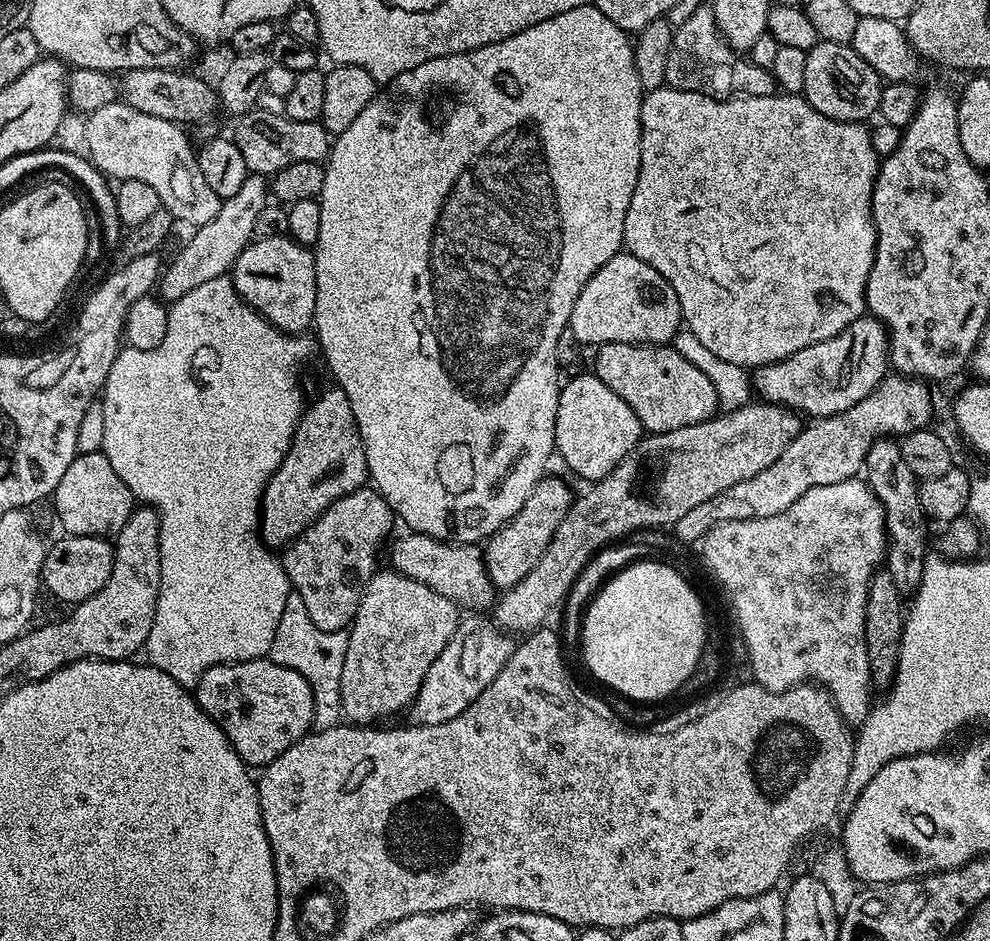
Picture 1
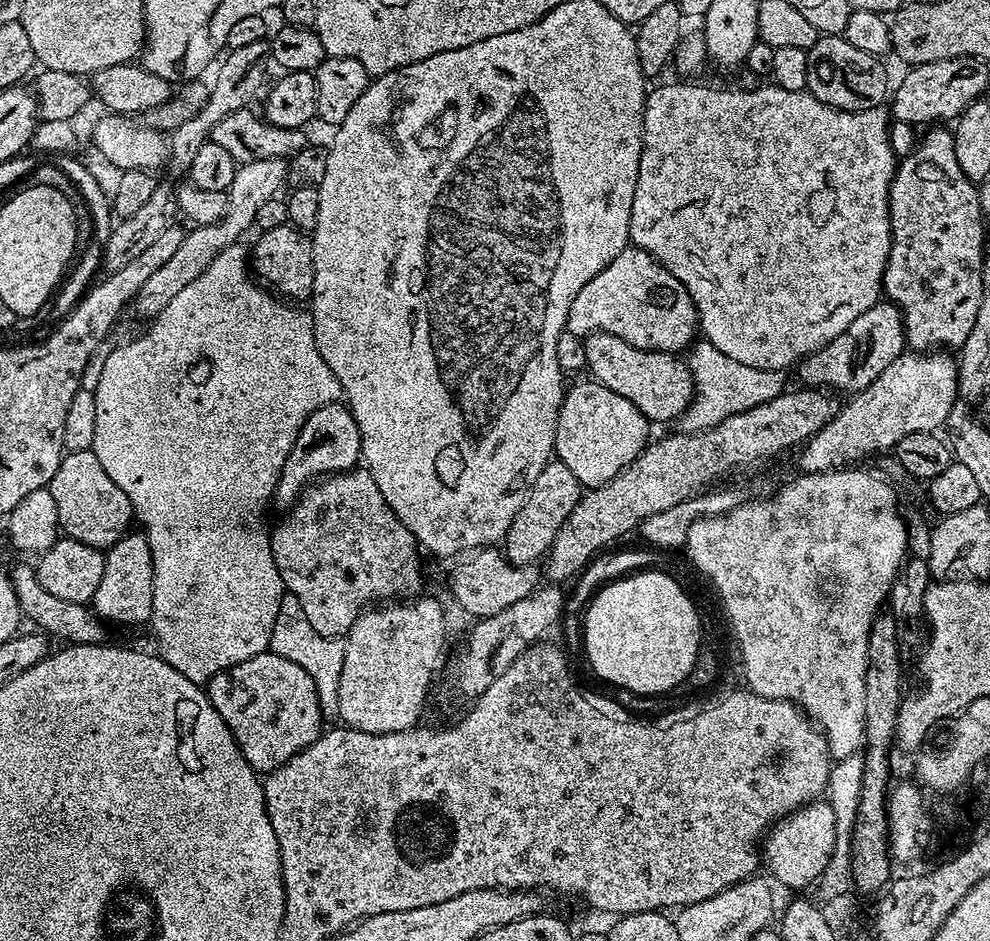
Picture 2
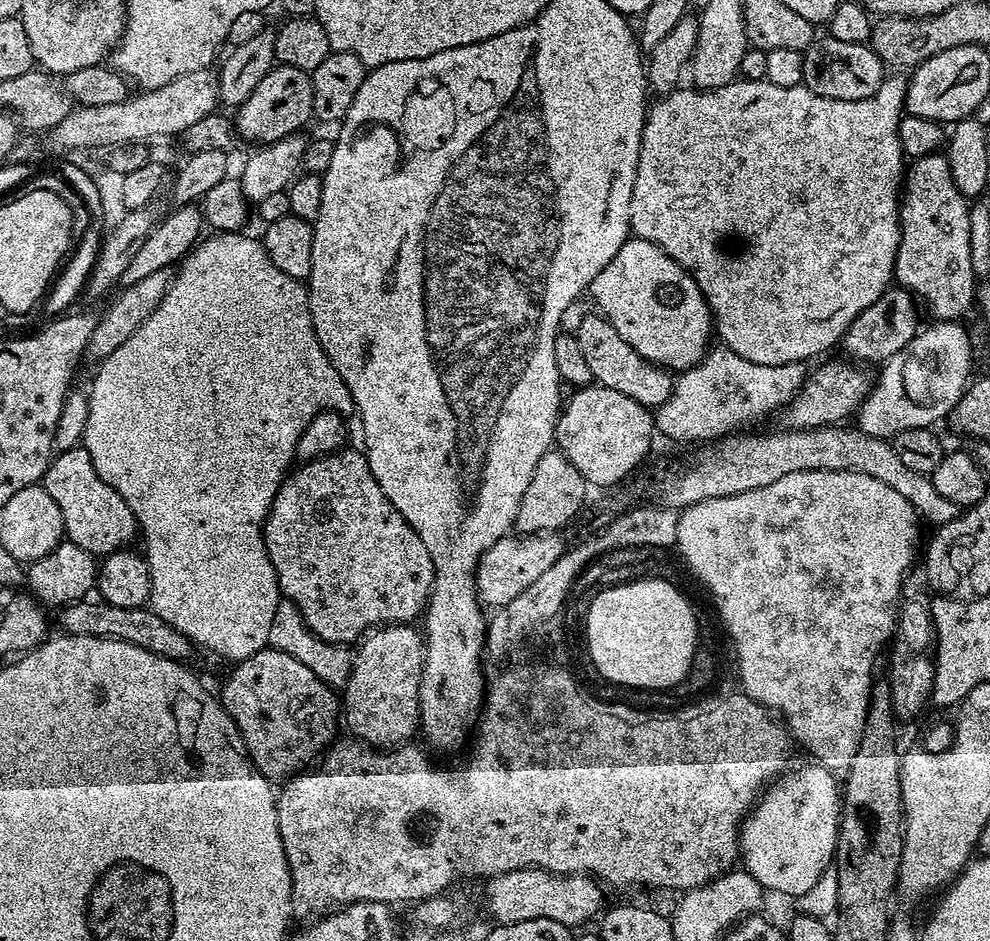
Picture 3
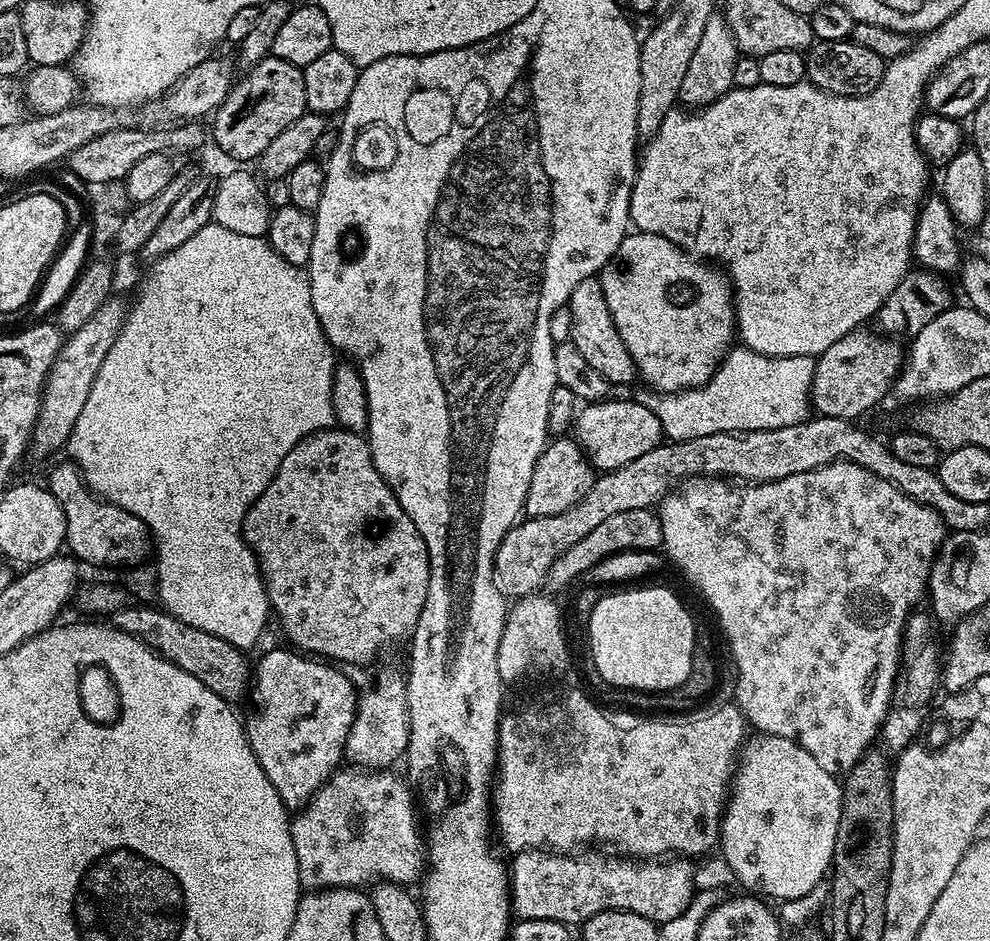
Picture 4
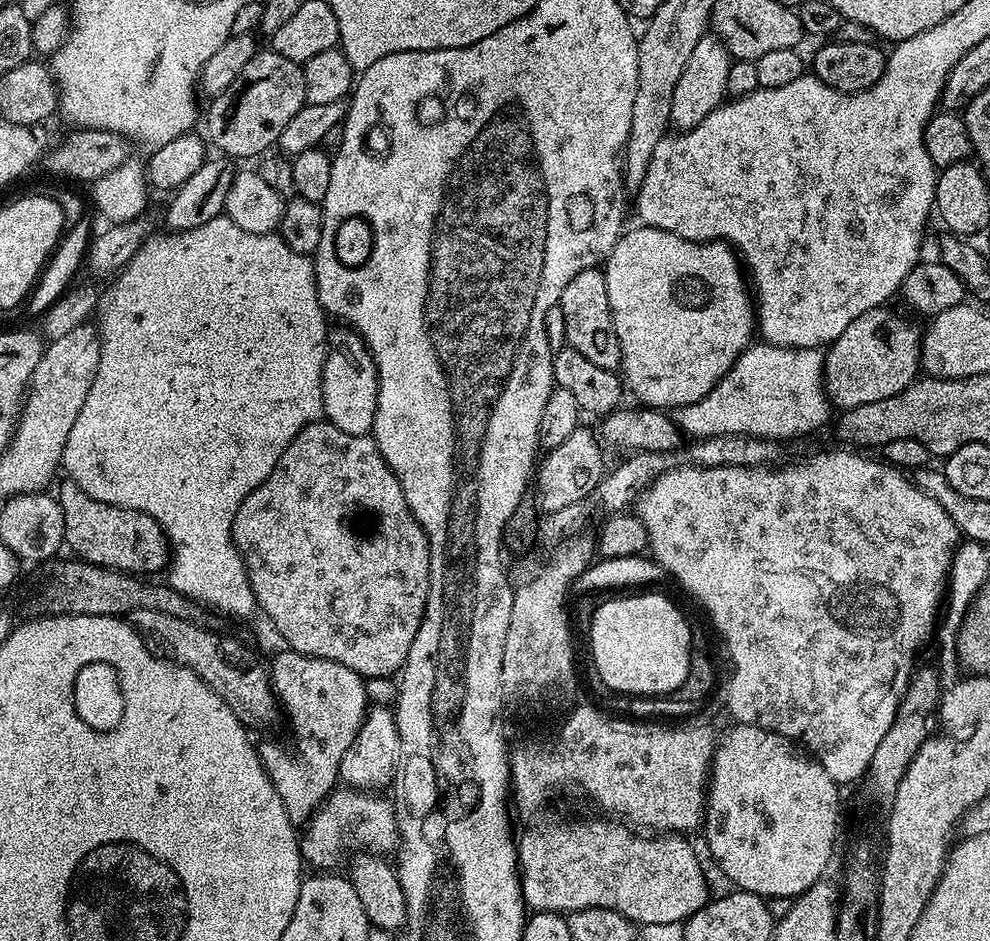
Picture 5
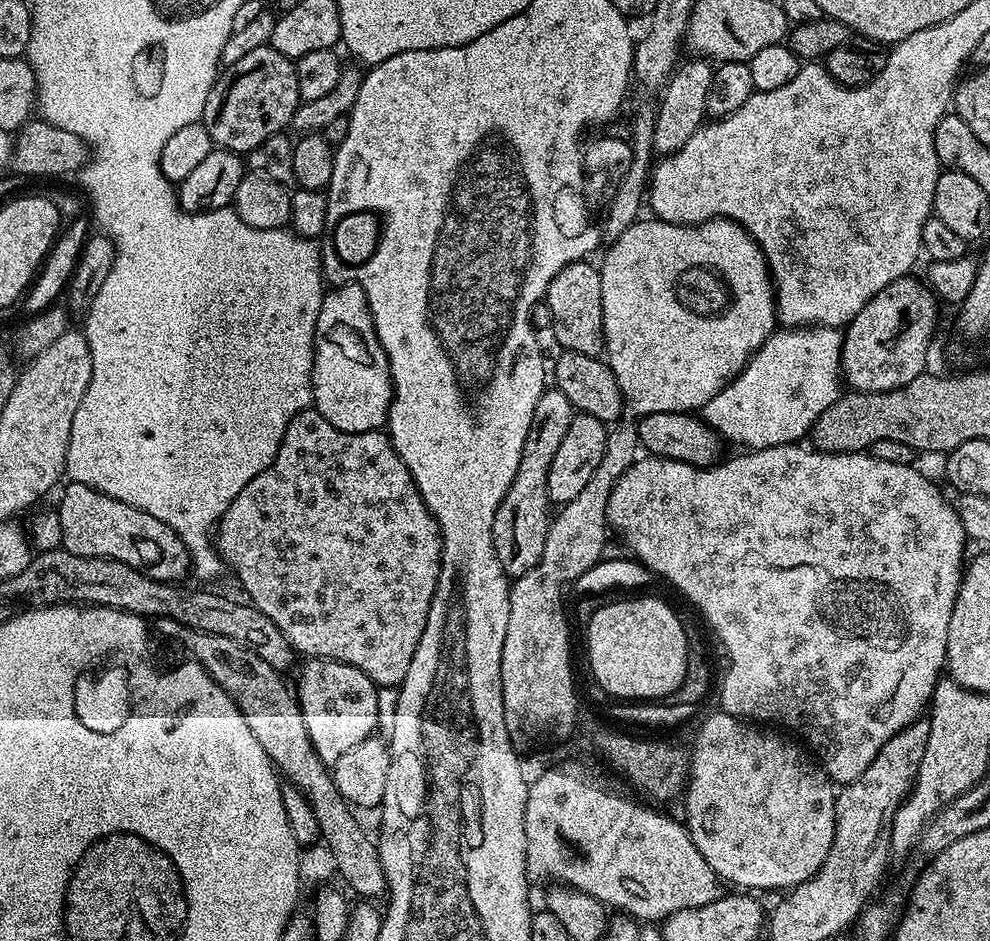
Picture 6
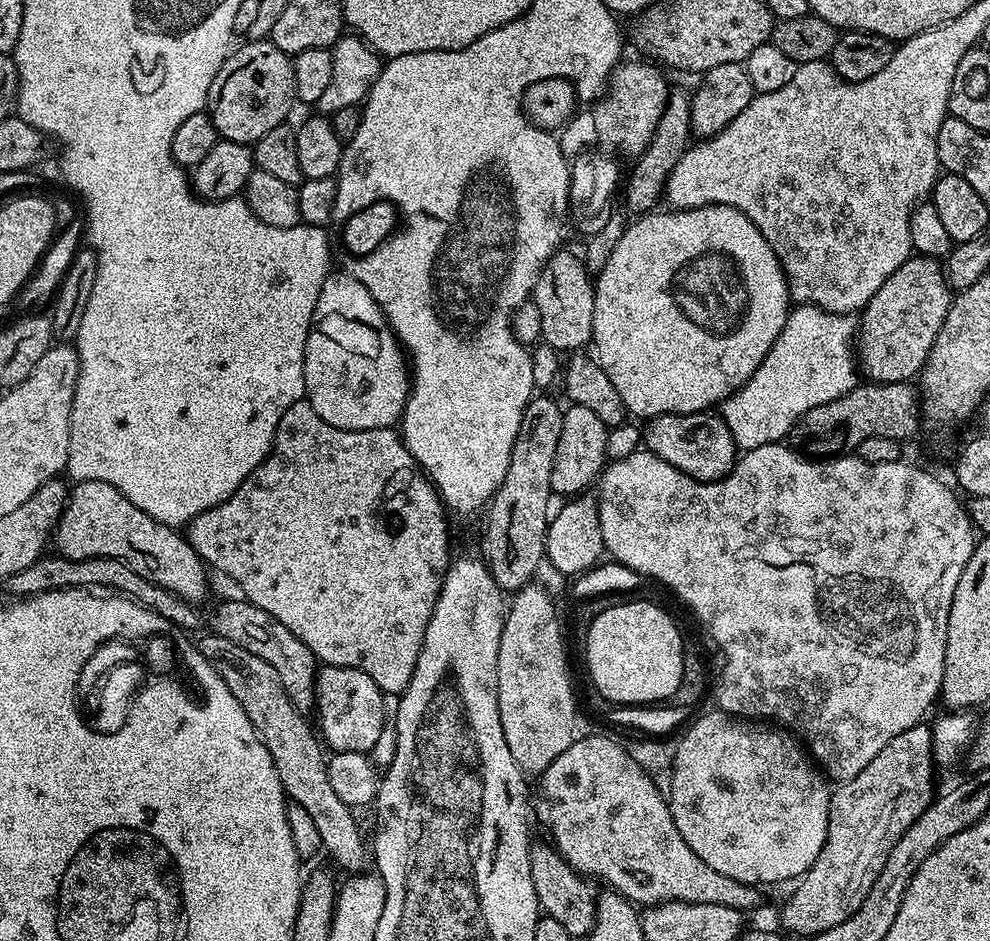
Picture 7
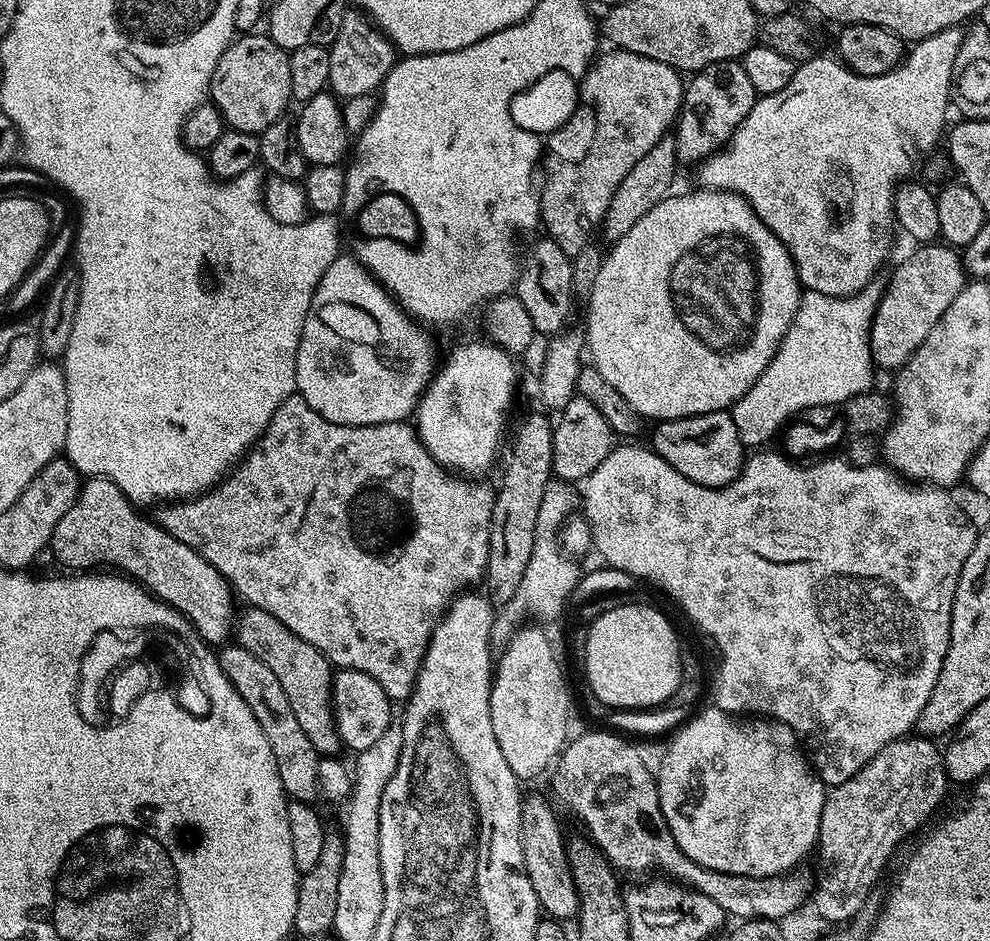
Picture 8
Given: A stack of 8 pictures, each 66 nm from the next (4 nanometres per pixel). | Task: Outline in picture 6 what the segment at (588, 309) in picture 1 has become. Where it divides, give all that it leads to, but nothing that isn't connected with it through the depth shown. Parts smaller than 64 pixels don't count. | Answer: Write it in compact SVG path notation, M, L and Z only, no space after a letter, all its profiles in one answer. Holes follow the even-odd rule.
M641 218L630 226L630 230L626 230L626 234L622 234L607 249L608 253L602 257L602 263L608 267L608 304L612 304L612 312L616 312L616 316L628 316L628 380L648 380L648 392L627 392L624 395L625 405L629 409L636 411L637 417L649 416L650 414L662 414L663 412L686 412L695 413L697 410L703 409L706 402L710 402L710 398L714 398L714 394L718 394L718 390L726 387L731 380L741 372L748 364L748 359L752 357L762 345L772 337L774 329L777 327L776 319L776 298L772 287L772 277L768 271L768 263L762 254L762 250L756 245L756 240L747 232L741 224L736 224L732 220L717 218L715 220L707 220L704 224L671 224L665 220L657 220L655 218Z

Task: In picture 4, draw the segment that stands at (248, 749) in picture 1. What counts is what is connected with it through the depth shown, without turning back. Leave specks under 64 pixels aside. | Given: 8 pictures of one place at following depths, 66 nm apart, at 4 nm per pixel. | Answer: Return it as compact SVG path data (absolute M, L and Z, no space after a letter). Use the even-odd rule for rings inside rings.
M272 648L260 661L255 661L254 675L250 681L250 701L252 700L253 712L249 714L248 720L246 716L246 731L250 742L250 750L254 750L254 758L258 762L258 766L262 766L262 774L266 774L266 778L270 778L274 790L278 790L284 807L289 810L299 810L312 799L313 794L328 781L333 772L341 767L342 761L345 759L344 747L346 746L346 738L350 734L350 726L356 717L358 689L352 681L343 675L339 667L333 666L320 658L309 658L299 651L291 651L283 652L280 648Z

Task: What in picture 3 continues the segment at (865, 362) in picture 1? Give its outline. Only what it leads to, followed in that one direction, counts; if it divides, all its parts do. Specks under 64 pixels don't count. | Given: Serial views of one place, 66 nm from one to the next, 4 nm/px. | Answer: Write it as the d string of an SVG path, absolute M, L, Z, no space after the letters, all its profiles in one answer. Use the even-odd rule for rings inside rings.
M889 286L878 298L878 302L874 302L874 306L866 306L866 310L862 310L862 314L858 314L858 318L854 318L852 325L844 331L843 355L857 361L869 360L875 366L883 365L884 361L898 354L898 350L909 344L920 331L922 321L916 313L916 304L918 305L917 297L905 288Z

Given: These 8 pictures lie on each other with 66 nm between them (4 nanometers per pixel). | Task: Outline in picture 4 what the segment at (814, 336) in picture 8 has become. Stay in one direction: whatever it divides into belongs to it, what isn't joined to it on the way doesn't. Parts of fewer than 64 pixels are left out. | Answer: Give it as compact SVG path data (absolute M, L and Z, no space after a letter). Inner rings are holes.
M736 346L718 365L716 373L702 386L688 388L684 392L657 395L656 401L651 401L650 407L658 418L665 437L672 442L702 438L705 434L778 430L782 426L794 426L809 419L815 369L816 361L810 356L767 356L743 346Z

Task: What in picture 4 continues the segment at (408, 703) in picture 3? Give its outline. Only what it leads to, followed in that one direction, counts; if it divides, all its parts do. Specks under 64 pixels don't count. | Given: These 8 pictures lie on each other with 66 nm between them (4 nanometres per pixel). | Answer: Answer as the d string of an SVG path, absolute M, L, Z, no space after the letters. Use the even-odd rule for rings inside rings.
M384 668L375 673L372 688L359 697L356 717L346 738L344 755L355 767L365 770L388 770L408 750L410 714L408 713L408 682L403 671Z

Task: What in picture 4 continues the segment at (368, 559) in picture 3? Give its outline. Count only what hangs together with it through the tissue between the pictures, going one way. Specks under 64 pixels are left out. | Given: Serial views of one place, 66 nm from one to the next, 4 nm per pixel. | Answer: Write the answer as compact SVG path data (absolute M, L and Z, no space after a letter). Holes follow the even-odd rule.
M333 426L300 440L298 446L294 446L294 450L290 450L290 454L282 458L282 466L278 466L278 474L274 474L270 486L266 486L254 506L250 506L244 519L244 541L252 548L252 553L260 563L264 588L268 591L268 602L275 619L276 616L280 619L285 634L297 644L293 645L301 653L311 654L340 666L346 663L368 666L379 652L386 651L391 644L396 644L399 640L407 641L418 626L418 618L422 614L422 606L426 602L430 586L430 562L426 542L422 534L418 534L414 522L410 522L406 510L402 510L391 486L385 482L382 474L378 474L372 461L372 452L368 449L368 441L361 433L345 432L343 428Z

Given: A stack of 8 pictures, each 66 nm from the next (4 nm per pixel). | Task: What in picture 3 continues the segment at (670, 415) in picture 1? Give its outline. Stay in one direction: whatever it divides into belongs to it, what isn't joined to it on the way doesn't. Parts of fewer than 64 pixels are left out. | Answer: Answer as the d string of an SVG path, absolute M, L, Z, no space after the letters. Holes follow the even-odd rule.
M591 315L574 328L574 334L578 338L578 346L582 346L582 354L590 366L593 381L601 388L618 390L618 394L634 398L634 402L649 410L655 410L667 402L672 393L673 377L665 369L642 358L642 354L629 346L626 338L622 338L603 316Z

